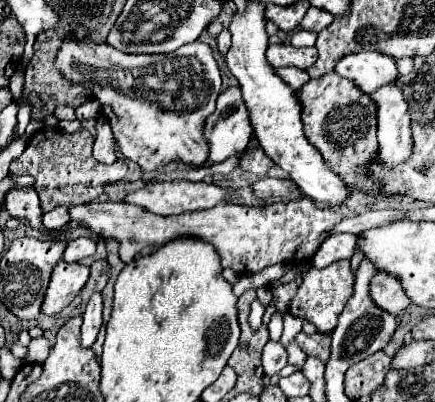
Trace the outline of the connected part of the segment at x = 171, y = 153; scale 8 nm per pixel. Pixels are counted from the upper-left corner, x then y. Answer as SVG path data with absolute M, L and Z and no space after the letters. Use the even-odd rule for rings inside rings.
M66 37L58 49L58 59L54 65L62 77L68 77L68 81L80 83L92 89L94 97L102 103L104 115L110 119L114 139L118 141L118 151L126 159L132 159L134 163L138 163L142 171L162 169L168 161L174 161L174 159L180 159L184 163L204 165L208 157L208 145L202 135L202 125L204 125L204 119L216 109L216 97L220 95L220 85L222 85L220 69L208 43L194 41L166 55L164 53L132 55L132 53L112 49L112 45L108 43ZM100 69L112 73L112 79L108 79L104 85L96 83L94 79L94 73Z

